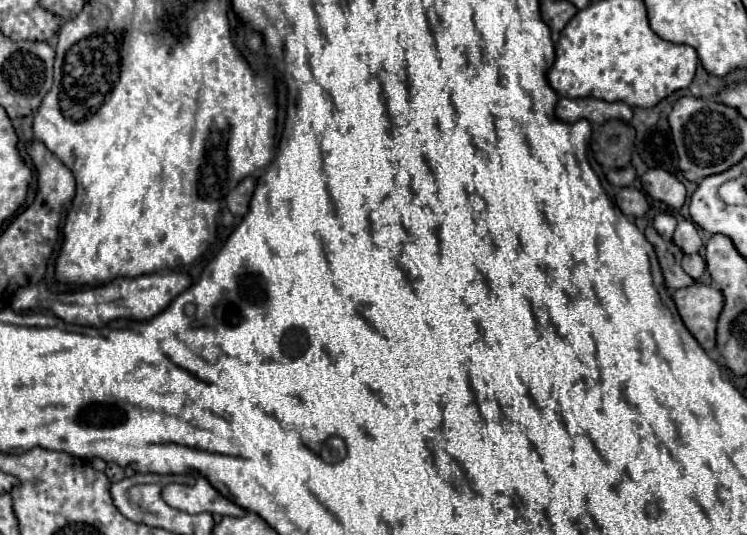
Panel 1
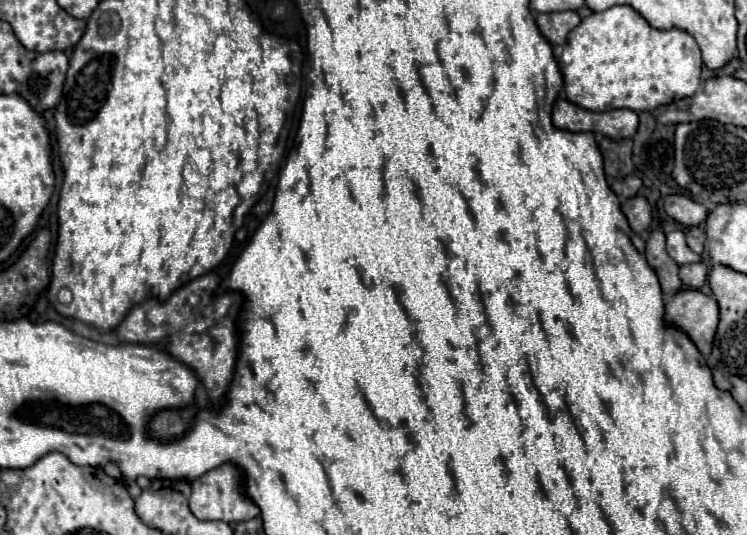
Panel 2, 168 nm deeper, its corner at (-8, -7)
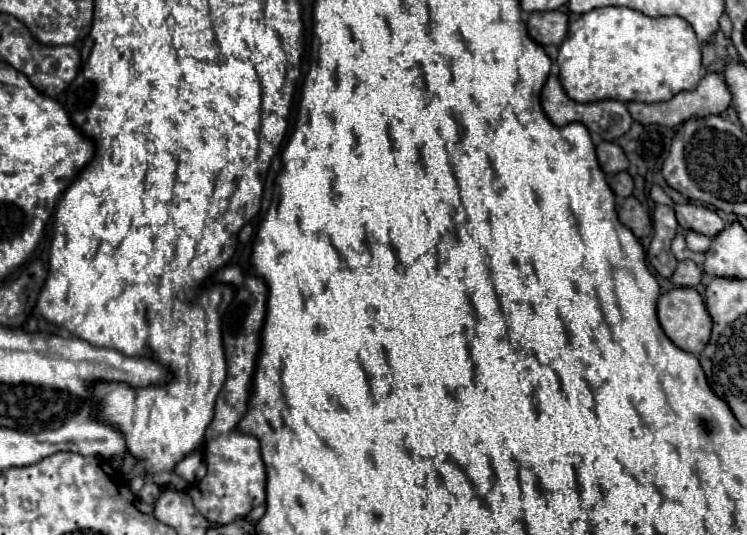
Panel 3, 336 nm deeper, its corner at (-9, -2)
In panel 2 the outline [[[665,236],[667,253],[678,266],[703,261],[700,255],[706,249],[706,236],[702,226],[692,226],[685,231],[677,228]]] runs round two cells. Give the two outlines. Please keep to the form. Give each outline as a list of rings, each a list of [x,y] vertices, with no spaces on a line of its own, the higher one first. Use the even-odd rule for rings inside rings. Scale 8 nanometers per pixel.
[[[692,226],[690,228],[686,228],[685,238],[689,249],[693,253],[701,255],[701,253],[703,253],[702,251],[706,249],[705,230],[702,226]]]
[[[677,228],[675,231],[666,233],[666,249],[668,255],[677,262],[678,266],[684,263],[695,263],[703,261],[700,255],[693,253],[686,243],[684,229]]]

